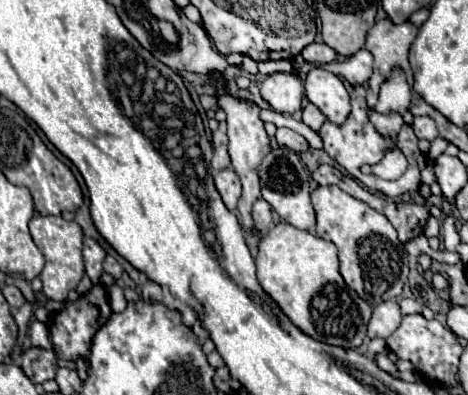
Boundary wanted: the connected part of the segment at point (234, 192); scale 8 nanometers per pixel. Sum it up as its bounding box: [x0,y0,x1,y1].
[214,167,240,211]

